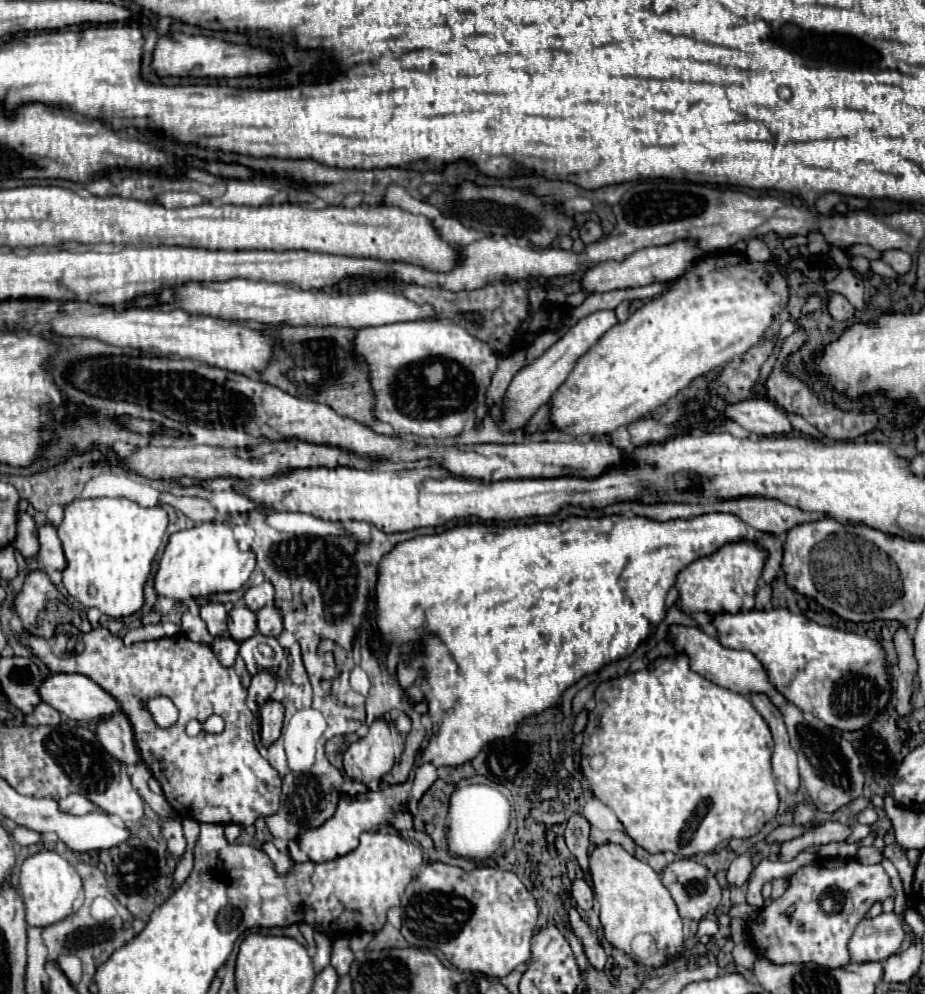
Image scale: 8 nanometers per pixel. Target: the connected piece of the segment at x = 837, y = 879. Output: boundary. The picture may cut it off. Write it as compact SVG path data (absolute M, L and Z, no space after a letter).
M821 857L821 859L817 859L815 863L801 867L801 869L789 879L787 891L785 891L779 899L773 899L767 907L763 907L763 909L757 913L757 917L755 917L753 921L747 923L747 933L749 933L749 937L751 937L753 945L755 945L757 955L759 955L759 957L765 957L767 961L771 961L771 963L775 963L775 965L785 965L785 963L817 963L817 965L823 965L823 967L837 969L837 967L843 967L843 965L849 963L847 941L851 939L851 933L853 933L855 925L865 917L865 913L869 911L869 907L871 907L875 901L879 901L879 899L885 901L885 899L891 897L891 895L895 895L895 891L893 891L891 883L889 883L889 877L887 877L887 873L885 873L885 869L883 869L881 865L863 865L863 863L859 863L857 859L823 859L823 857Z

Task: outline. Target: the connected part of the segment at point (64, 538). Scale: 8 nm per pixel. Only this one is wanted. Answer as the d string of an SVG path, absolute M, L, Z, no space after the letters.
M75 499L65 509L65 519L59 525L59 539L69 567L63 571L63 585L71 597L75 597L85 607L97 607L109 617L127 617L139 611L145 603L145 583L151 571L151 563L157 555L157 549L163 541L167 529L167 513L161 505L143 509L129 499Z

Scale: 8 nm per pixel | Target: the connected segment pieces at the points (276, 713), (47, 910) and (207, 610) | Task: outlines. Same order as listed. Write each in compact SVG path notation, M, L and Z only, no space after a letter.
M269 699L259 707L259 713L261 713L261 743L269 747L281 735L283 705L279 701Z
M39 851L27 857L21 865L19 885L21 885L21 895L27 907L27 923L35 927L47 927L55 921L61 921L63 915L71 915L73 901L77 899L83 887L75 867L67 859L57 855L55 851Z
M209 601L209 603L201 605L201 619L207 623L207 629L213 637L217 637L219 633L227 633L229 615L227 615L227 609L223 603Z

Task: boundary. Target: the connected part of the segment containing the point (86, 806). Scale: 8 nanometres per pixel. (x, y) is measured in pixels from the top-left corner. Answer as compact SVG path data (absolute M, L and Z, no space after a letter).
M67 795L65 799L59 801L59 809L63 813L69 813L69 815L87 815L89 811L99 811L97 805L91 805L91 801L87 801L85 797L79 797L79 795Z

